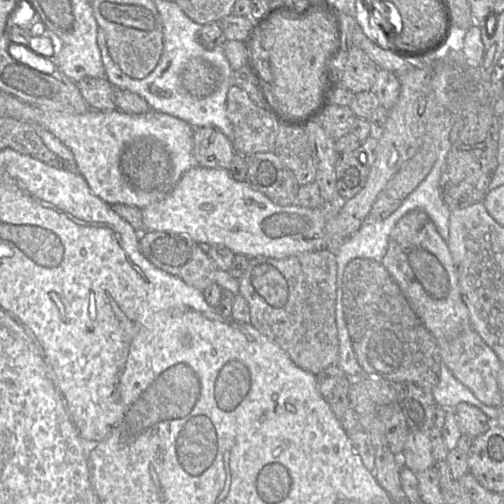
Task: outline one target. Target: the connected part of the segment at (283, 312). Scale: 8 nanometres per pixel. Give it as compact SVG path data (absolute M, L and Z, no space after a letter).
M334 250L303 252L284 259L250 258L247 269L238 280L238 294L245 298L250 310L250 324L278 344L298 367L316 375L328 366L337 364L337 261Z

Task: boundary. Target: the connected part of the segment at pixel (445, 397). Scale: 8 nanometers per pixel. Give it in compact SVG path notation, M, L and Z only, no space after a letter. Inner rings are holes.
M441 361L439 382L432 389L433 397L438 405L447 410L453 410L462 402L469 403L482 410L492 421L496 421L500 409L483 404L472 391L461 383L451 370Z

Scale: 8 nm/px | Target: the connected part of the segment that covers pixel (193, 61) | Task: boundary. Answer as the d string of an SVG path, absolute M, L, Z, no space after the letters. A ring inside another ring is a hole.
M191 58L181 74L182 87L195 98L211 95L219 84L219 72L210 62L200 58Z

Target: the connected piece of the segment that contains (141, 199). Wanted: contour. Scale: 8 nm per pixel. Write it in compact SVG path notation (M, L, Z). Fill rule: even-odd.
M117 108L110 112L89 109L84 114L68 114L57 111L41 110L41 119L36 125L40 125L44 129L48 130L71 150L74 156L74 161L78 173L85 179L91 191L109 205L125 204L139 209L143 209L146 206L166 197L181 179L183 174L191 168L197 166L197 162L193 154L194 128L187 122L177 117L171 116L169 114L164 114L162 112L155 111L152 109L143 114L128 114L119 111Z

